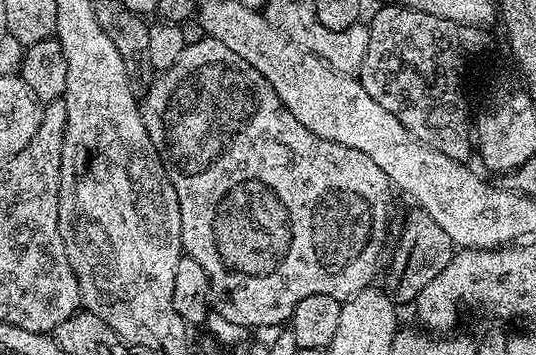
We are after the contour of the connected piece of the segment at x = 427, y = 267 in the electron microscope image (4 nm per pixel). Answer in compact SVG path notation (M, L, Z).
M416 207L410 210L401 225L401 235L393 249L393 262L389 265L389 274L386 275L383 284L390 300L401 307L408 301L409 304L416 302L423 287L427 287L427 283L431 283L431 279L435 279L435 275L439 275L439 271L447 267L447 263L451 263L455 252L451 235L447 235L447 231L443 231L443 227L439 227L439 223L435 223L435 219L427 215L427 211Z

